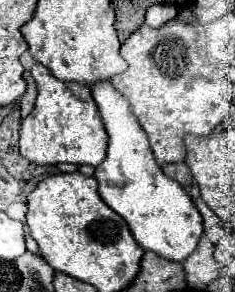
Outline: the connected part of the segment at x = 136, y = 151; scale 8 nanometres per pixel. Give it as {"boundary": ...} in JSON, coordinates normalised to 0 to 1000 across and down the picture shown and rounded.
{"boundary":[[[421,274],[387,295],[387,315],[464,459],[455,534],[404,575],[430,685],[549,767],[566,815],[609,856],[668,863],[711,890],[787,890],[830,863],[864,801],[864,747],[847,719],[813,692],[796,651],[694,596],[685,562],[634,507],[634,466],[617,466],[617,445],[566,397],[566,370],[549,370],[549,342],[532,342],[464,274]]]}

